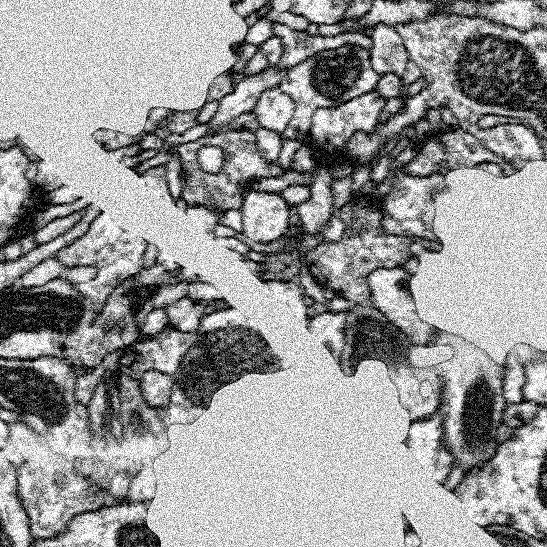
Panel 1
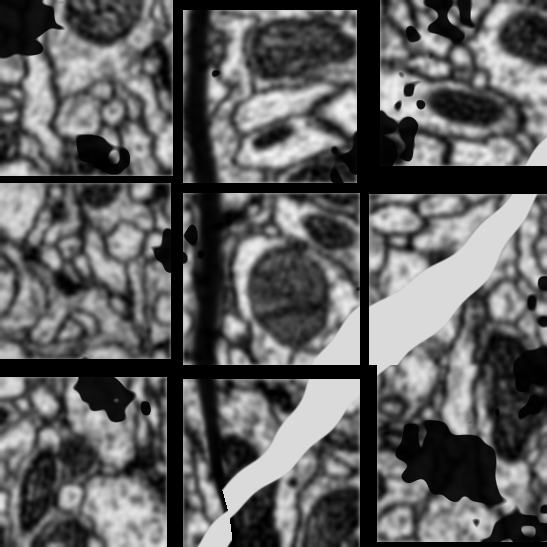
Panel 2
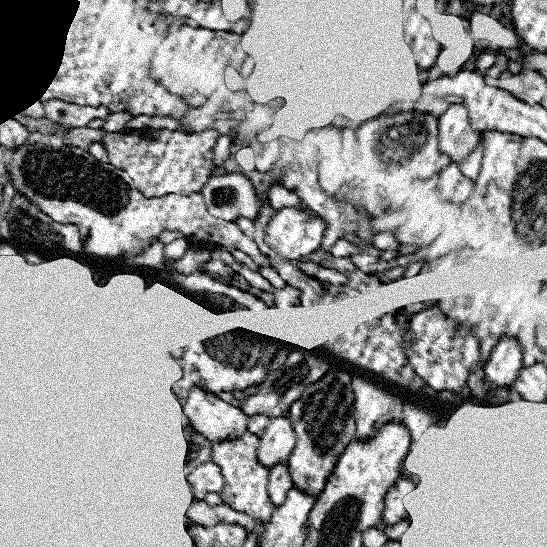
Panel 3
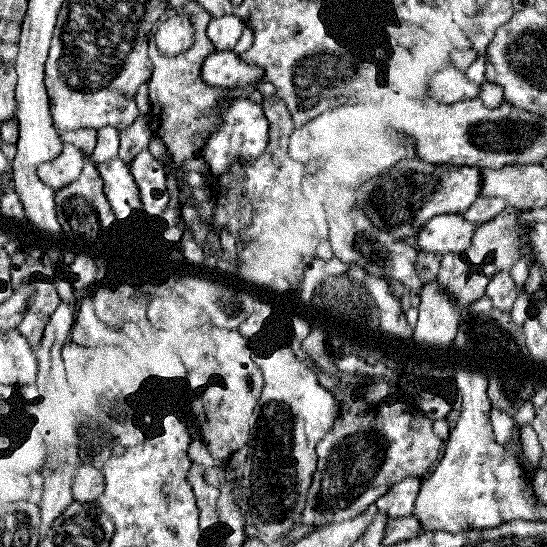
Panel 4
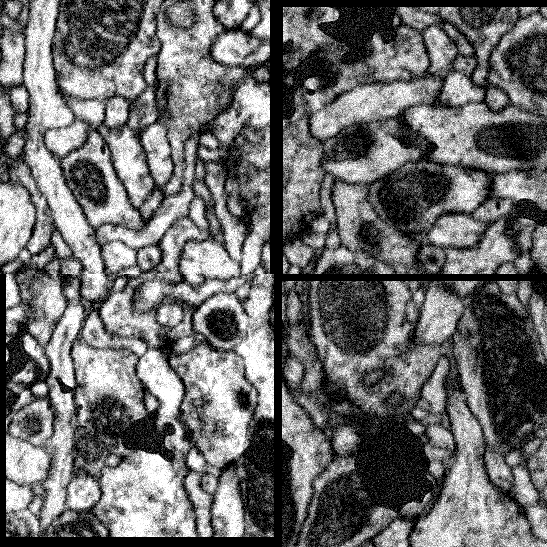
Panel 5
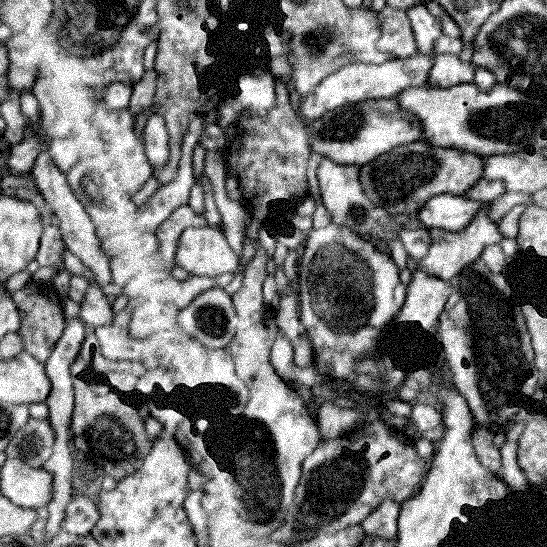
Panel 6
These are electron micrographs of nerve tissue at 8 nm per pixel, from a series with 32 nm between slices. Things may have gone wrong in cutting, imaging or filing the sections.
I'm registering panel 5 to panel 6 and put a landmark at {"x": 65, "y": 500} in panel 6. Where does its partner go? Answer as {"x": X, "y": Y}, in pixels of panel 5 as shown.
{"x": 67, "y": 478}

